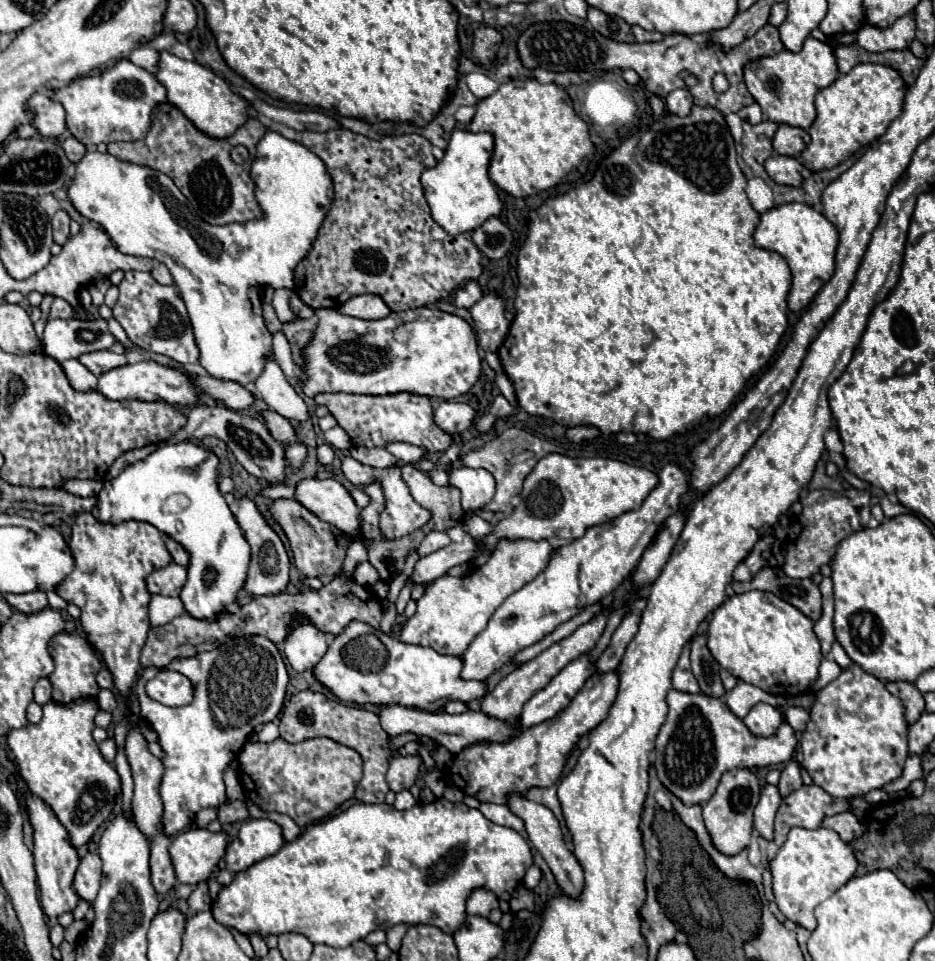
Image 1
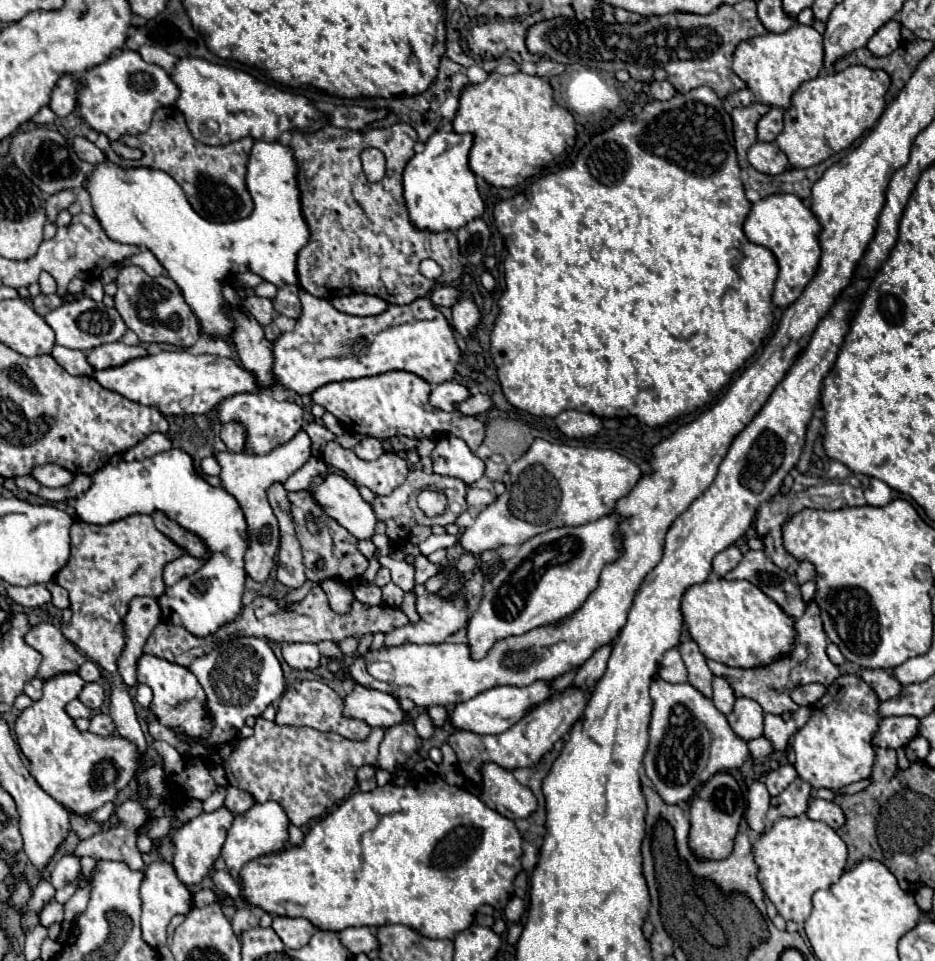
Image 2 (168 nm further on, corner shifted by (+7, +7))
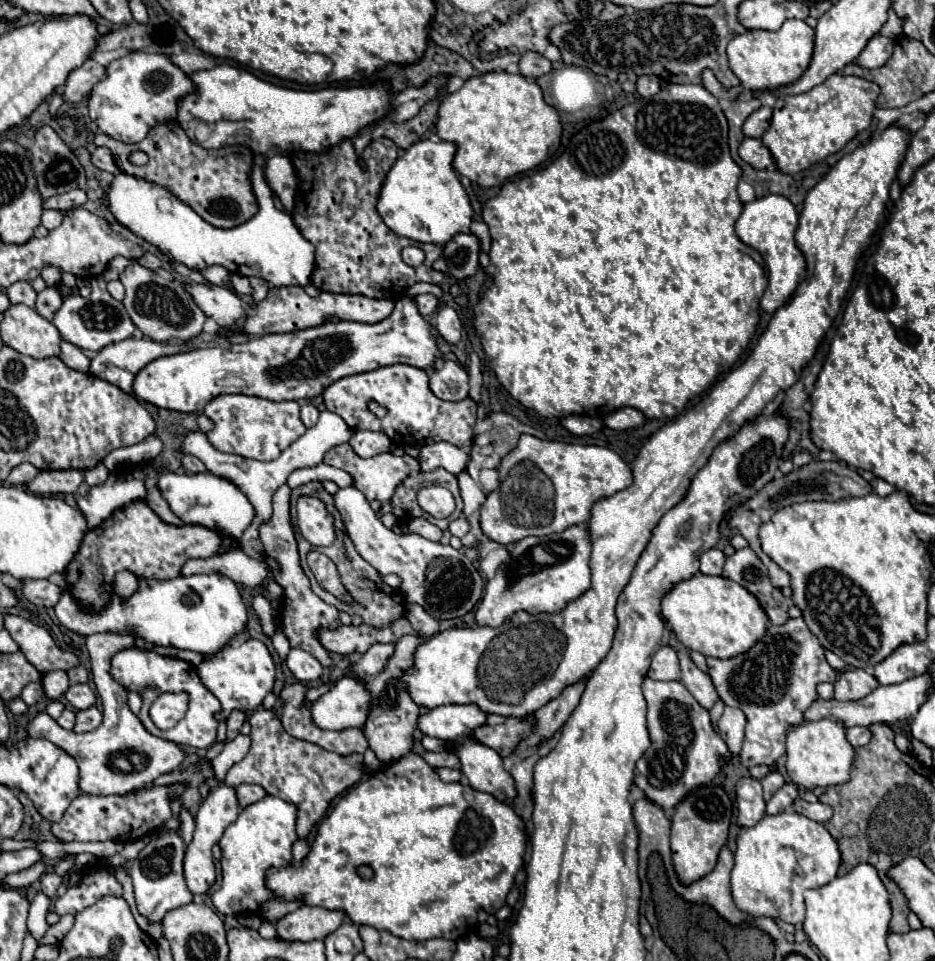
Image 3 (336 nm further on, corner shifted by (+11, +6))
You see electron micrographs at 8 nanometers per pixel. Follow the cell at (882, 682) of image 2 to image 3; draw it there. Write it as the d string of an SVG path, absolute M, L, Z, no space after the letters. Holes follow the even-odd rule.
M845 670L841 678L835 682L835 698L837 700L861 700L871 690L875 690L879 682L873 674L865 670Z

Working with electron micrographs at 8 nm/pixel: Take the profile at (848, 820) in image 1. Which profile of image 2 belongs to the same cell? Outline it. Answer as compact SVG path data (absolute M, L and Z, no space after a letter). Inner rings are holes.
M813 799L809 803L809 809L807 809L807 817L809 819L815 819L815 821L823 821L827 823L831 829L839 829L841 825L845 825L845 815L843 815L843 809L833 803L833 801L823 801L823 799Z

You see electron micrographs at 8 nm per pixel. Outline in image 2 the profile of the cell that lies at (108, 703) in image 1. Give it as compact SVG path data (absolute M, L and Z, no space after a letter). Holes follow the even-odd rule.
M85 683L85 687L79 693L79 701L85 703L89 709L99 711L99 707L105 701L105 691L103 691L103 687L99 683Z

